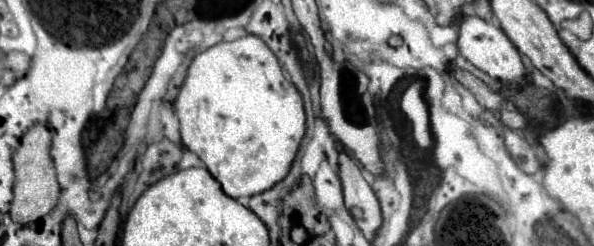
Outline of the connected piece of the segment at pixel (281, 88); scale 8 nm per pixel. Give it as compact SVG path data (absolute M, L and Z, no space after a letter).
M243 35L235 41L221 41L193 57L181 91L173 103L179 117L179 131L183 145L193 151L221 183L225 195L239 199L263 193L279 183L287 173L305 135L303 99L295 85L285 79L277 57L255 35Z

